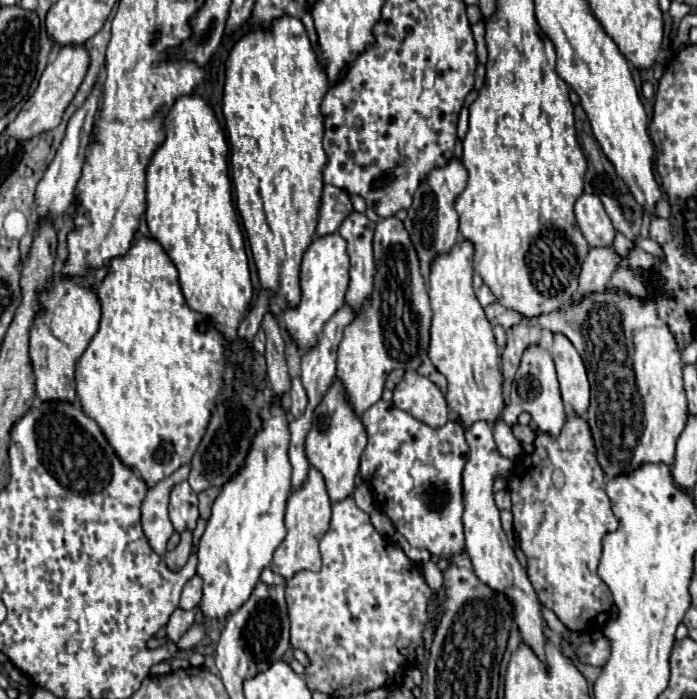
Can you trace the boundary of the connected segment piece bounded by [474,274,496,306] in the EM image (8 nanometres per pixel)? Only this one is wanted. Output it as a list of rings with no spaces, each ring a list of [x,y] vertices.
[[[474,274],[474,292],[476,292],[476,298],[482,306],[488,306],[488,304],[494,304],[496,298],[492,294],[492,290],[482,282],[482,278],[478,274]]]

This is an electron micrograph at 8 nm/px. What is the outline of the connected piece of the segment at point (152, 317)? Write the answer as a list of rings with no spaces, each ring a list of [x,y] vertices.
[[[136,232],[134,236],[134,242],[132,246],[128,248],[128,252],[124,256],[118,256],[118,258],[110,258],[108,264],[108,274],[104,276],[102,282],[94,284],[92,290],[94,294],[98,296],[98,302],[102,306],[102,318],[100,318],[100,326],[98,326],[98,332],[94,334],[94,338],[90,340],[88,348],[84,350],[84,354],[78,358],[76,362],[76,396],[82,404],[82,410],[98,422],[98,426],[102,428],[104,436],[108,438],[110,446],[116,450],[118,458],[130,466],[132,470],[138,472],[138,476],[152,488],[154,484],[158,484],[162,478],[170,476],[174,470],[178,470],[182,464],[190,462],[204,432],[206,432],[206,426],[210,422],[210,416],[212,416],[212,408],[214,408],[214,402],[218,400],[220,396],[220,390],[222,390],[222,380],[224,380],[224,334],[216,330],[216,326],[212,324],[212,320],[196,310],[192,310],[184,296],[182,296],[182,290],[180,290],[180,284],[178,284],[178,270],[176,266],[172,264],[170,256],[166,254],[166,250],[160,246],[160,242],[152,236],[142,236],[140,232]]]

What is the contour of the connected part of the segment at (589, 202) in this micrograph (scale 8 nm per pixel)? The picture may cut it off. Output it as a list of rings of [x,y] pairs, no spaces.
[[[582,194],[576,200],[576,222],[582,230],[586,242],[590,246],[606,246],[614,242],[614,226],[610,224],[610,218],[604,210],[604,204],[598,200],[598,196]]]

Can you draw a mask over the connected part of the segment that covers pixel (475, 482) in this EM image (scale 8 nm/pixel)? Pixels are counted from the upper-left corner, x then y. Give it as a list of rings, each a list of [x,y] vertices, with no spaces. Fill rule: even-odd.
[[[480,420],[480,422],[474,422],[472,426],[464,426],[464,434],[466,434],[466,442],[470,446],[470,458],[462,472],[462,494],[464,494],[462,522],[464,522],[464,536],[466,536],[466,552],[472,560],[476,576],[484,584],[494,588],[496,592],[510,596],[510,600],[514,604],[514,622],[520,628],[522,642],[530,644],[530,648],[534,648],[538,658],[544,660],[544,618],[540,612],[540,602],[528,580],[528,574],[516,560],[514,550],[506,540],[506,534],[500,524],[500,512],[498,512],[498,508],[494,504],[494,496],[492,496],[494,478],[500,474],[510,474],[512,462],[510,462],[510,458],[504,458],[498,452],[496,442],[492,438],[492,428],[488,426],[488,422]]]

